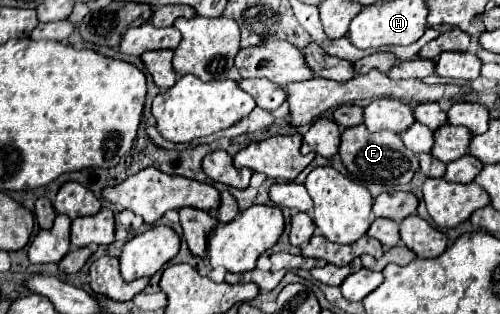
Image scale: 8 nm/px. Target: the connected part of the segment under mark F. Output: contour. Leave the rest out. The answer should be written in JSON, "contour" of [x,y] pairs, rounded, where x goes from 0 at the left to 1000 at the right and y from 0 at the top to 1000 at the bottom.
{"contour":[[[728,395],[684,420],[680,503],[684,503],[684,522],[696,535],[696,548],[708,561],[708,573],[716,573],[720,586],[800,592],[800,586],[816,586],[828,548],[836,541],[836,497],[804,459],[796,427],[780,414],[736,420]]]}

